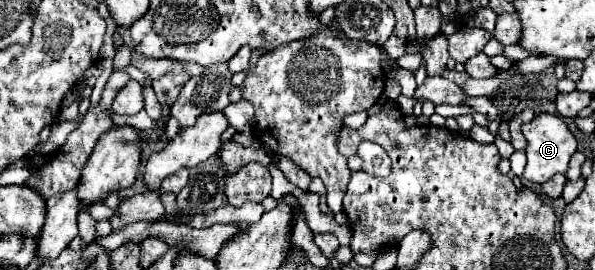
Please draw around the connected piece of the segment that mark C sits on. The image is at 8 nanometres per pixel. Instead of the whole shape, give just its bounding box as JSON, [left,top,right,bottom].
[521,113,577,183]

